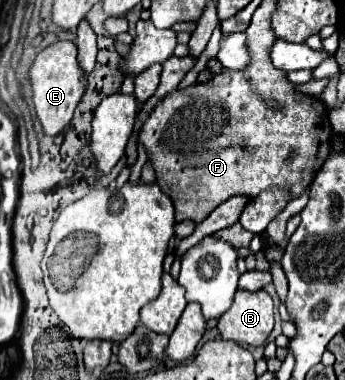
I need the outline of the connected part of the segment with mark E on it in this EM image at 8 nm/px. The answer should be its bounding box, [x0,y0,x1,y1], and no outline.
[30,41,86,135]

